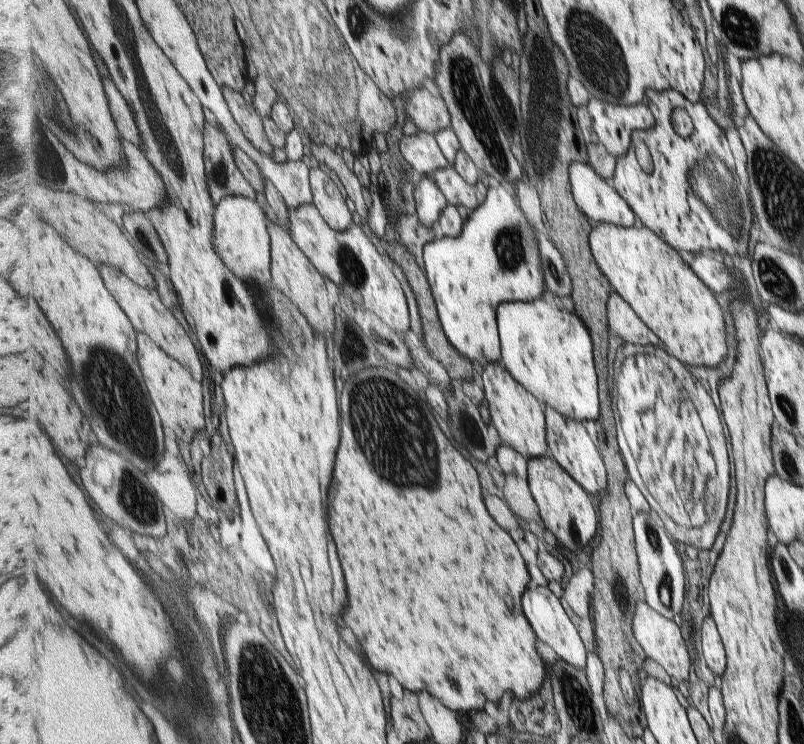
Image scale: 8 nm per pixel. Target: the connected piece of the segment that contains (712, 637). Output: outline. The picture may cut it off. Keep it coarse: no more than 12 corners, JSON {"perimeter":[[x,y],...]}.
{"perimeter":[[710,616],[701,622],[701,656],[721,677],[725,654]]}

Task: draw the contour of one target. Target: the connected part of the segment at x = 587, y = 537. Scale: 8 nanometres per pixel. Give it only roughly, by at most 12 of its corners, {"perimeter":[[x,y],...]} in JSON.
{"perimeter":[[550,454],[528,460],[542,524],[578,558],[599,530],[584,486]]}

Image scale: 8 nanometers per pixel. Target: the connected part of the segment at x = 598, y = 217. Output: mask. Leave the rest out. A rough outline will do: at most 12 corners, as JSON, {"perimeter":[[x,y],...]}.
{"perimeter":[[573,162],[571,188],[593,224],[636,226],[629,202],[589,164]]}

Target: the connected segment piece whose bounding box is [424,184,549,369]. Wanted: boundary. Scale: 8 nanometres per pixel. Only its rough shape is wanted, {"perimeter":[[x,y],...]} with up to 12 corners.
{"perimeter":[[489,187],[424,249],[449,341],[502,362],[497,312],[547,295],[535,228]]}

